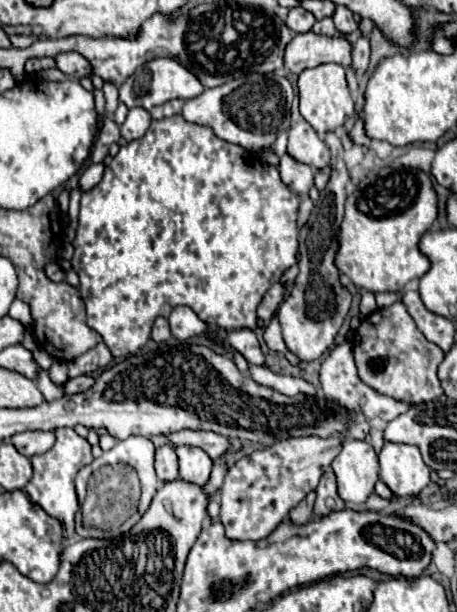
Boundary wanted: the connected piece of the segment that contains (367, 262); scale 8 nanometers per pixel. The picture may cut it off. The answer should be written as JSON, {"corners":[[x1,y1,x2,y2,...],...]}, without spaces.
{"corners":[[384,167,376,169,360,181,356,191,346,199,346,215,340,225,340,249,336,257,338,269,352,279,358,289,366,289,372,293,382,291,402,291,404,285,412,279,420,279,428,269,428,257,418,249,420,237,432,227,438,217,438,197,432,187,428,173,420,169,396,169]]}

